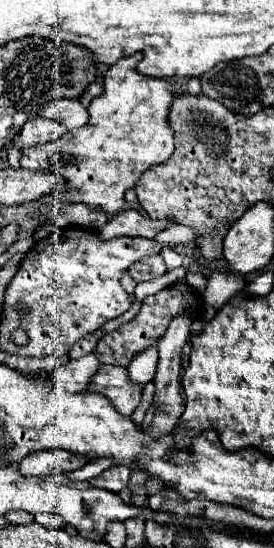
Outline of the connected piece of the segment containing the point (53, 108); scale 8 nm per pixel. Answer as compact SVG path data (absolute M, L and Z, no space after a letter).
M58 98L50 102L42 110L42 116L60 122L66 130L76 130L88 124L88 110L78 100L68 100L68 98Z

